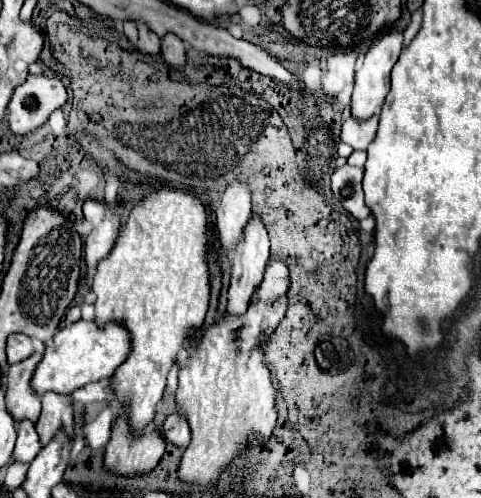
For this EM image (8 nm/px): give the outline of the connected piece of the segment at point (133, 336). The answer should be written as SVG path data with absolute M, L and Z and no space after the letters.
M161 188L129 212L119 238L117 224L123 208L107 210L105 204L87 200L83 214L93 226L85 238L85 266L99 264L91 280L91 290L97 296L95 324L103 328L109 322L117 322L127 328L131 340L131 352L109 378L109 388L115 396L115 406L127 416L131 434L141 436L147 424L153 422L155 404L161 400L165 378L177 354L191 344L207 314L207 212L189 192Z

